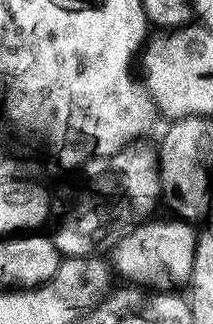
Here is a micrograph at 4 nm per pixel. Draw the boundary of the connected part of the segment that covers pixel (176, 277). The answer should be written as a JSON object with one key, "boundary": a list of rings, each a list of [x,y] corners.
{"boundary":[[[181,218],[157,219],[150,219],[128,229],[112,245],[112,271],[116,275],[118,272],[126,276],[129,279],[126,281],[149,290],[173,290],[176,284],[188,285],[193,274],[193,249],[197,247],[194,225]]]}

